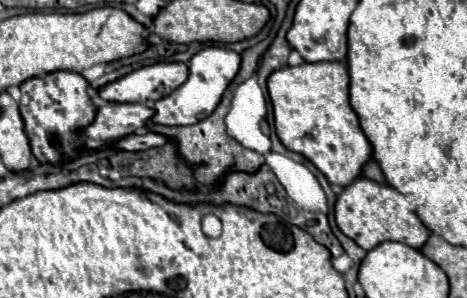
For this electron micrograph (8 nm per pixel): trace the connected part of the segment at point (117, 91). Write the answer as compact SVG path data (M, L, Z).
M160 62L144 66L104 88L100 96L110 102L156 102L168 92L174 92L180 84L188 80L188 66L180 62Z

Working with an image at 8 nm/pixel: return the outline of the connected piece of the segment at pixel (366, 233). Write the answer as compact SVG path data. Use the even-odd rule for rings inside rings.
M358 178L350 186L344 188L344 192L336 200L336 224L338 228L352 238L360 248L372 250L382 242L402 242L412 246L414 250L420 250L430 232L428 228L420 222L420 218L396 202L396 192L388 184L378 184L368 178Z

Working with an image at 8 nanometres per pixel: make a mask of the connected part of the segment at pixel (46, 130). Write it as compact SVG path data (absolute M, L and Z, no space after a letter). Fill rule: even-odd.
M56 70L46 76L34 76L20 84L20 116L24 120L24 132L30 140L34 158L40 164L60 168L68 160L76 160L88 152L88 146L78 134L96 118L96 106L88 94L88 80L78 72Z

